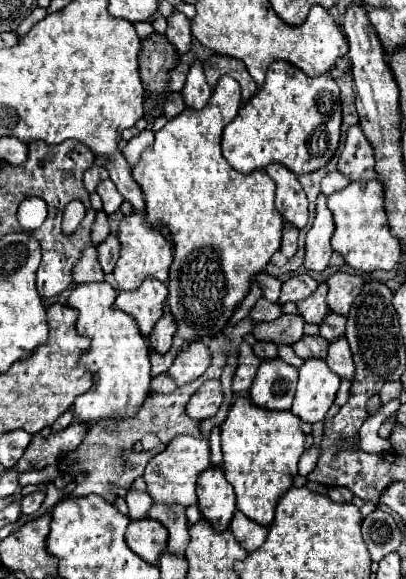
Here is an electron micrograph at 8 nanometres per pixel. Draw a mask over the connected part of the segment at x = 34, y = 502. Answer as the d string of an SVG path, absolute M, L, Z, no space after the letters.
M35 491L35 493L31 493L31 495L25 495L25 497L21 499L21 511L23 511L25 515L35 515L35 513L39 511L39 507L43 505L45 497L47 497L45 491Z

